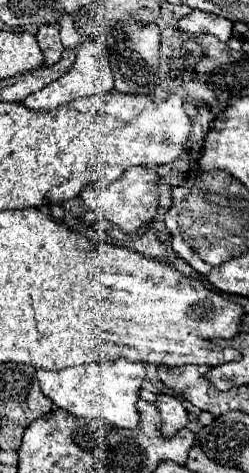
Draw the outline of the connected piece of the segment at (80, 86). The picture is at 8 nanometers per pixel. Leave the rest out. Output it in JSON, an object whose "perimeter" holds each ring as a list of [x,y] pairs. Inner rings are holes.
{"perimeter":[[[90,39],[86,43],[80,43],[74,47],[76,61],[70,67],[68,73],[64,73],[58,81],[50,83],[48,87],[40,89],[38,93],[32,93],[24,99],[24,105],[30,109],[54,109],[58,105],[64,105],[76,97],[88,97],[88,95],[98,95],[98,93],[110,93],[114,89],[114,77],[110,69],[110,55],[106,45],[100,39]]]}

